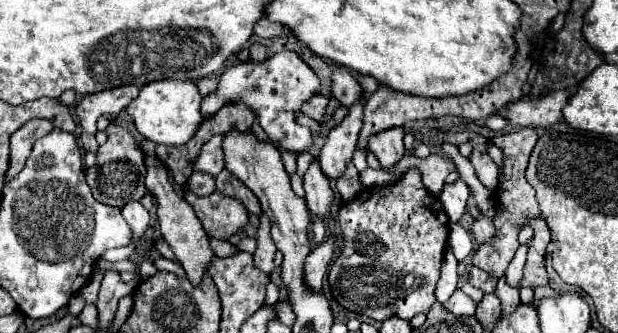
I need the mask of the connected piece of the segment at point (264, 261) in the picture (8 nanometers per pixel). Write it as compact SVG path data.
M265 213L259 215L259 227L257 227L257 235L255 235L255 241L257 241L257 249L253 253L253 259L255 259L255 265L257 269L261 269L263 273L271 273L275 269L273 265L273 255L275 255L275 243L269 235L271 231L271 221Z

